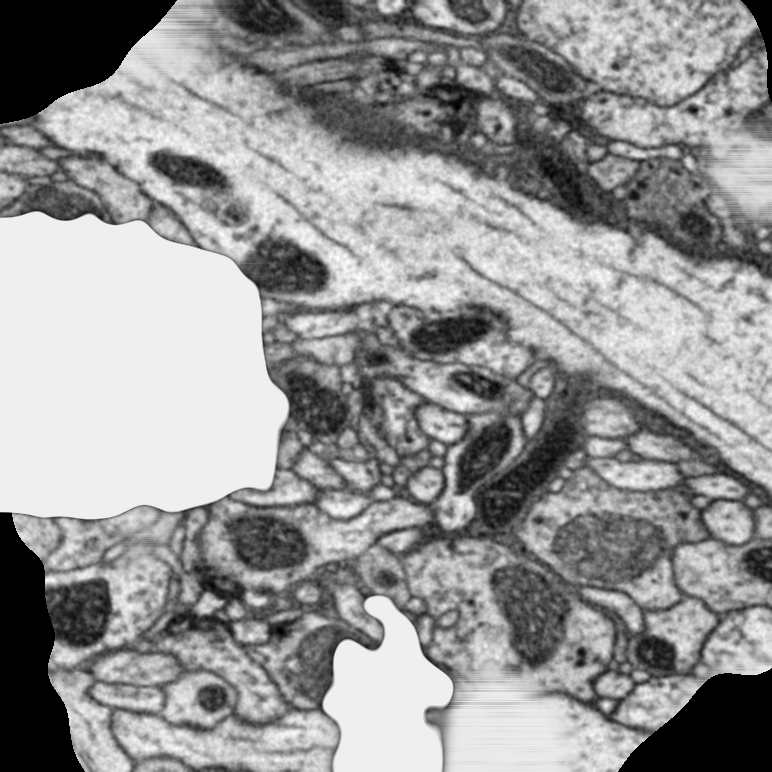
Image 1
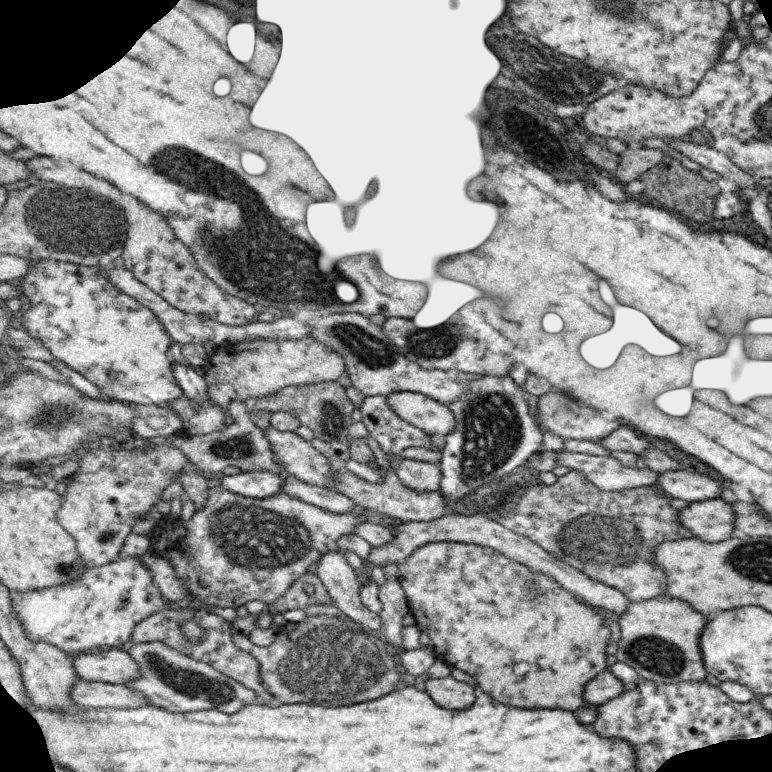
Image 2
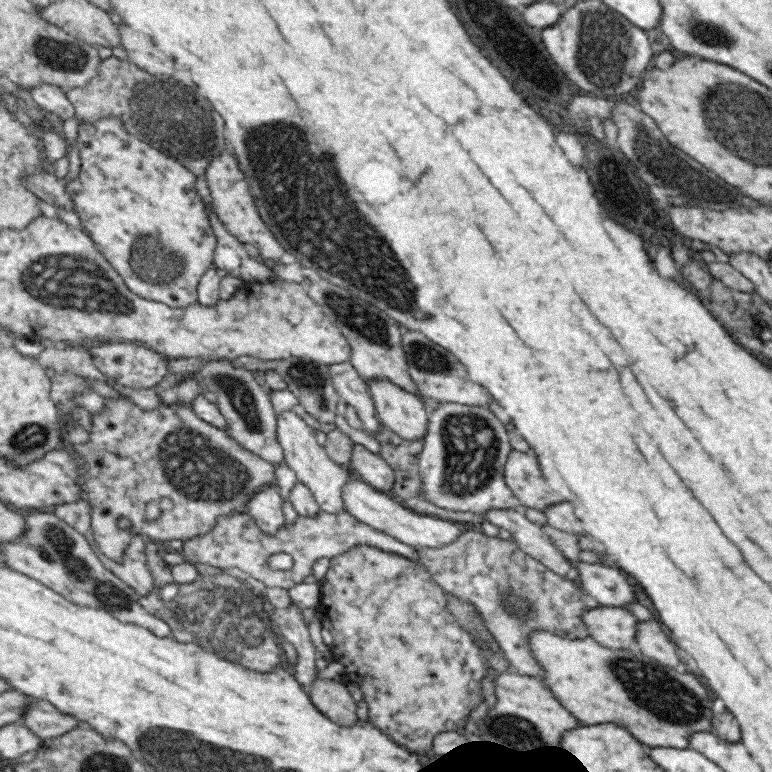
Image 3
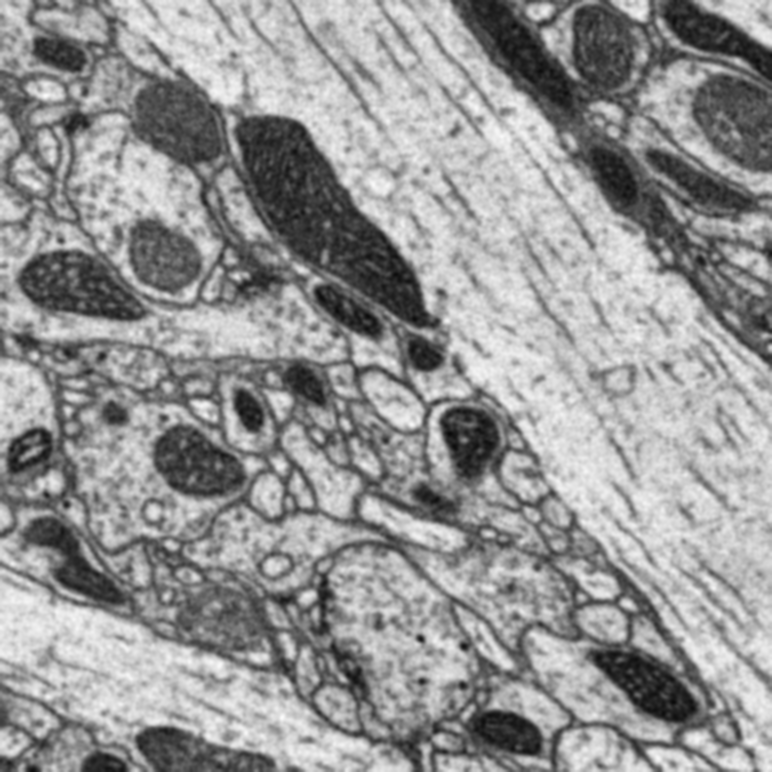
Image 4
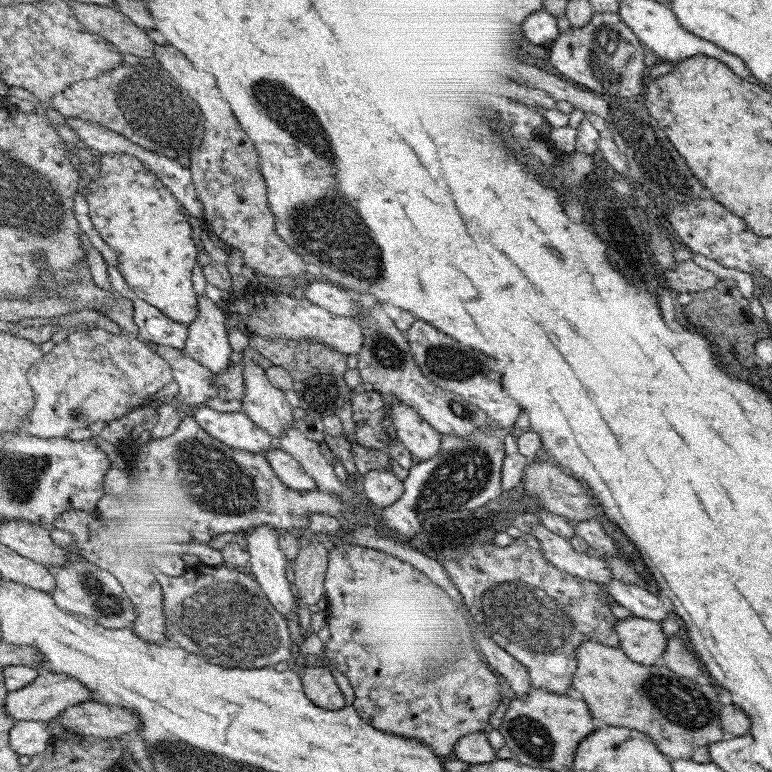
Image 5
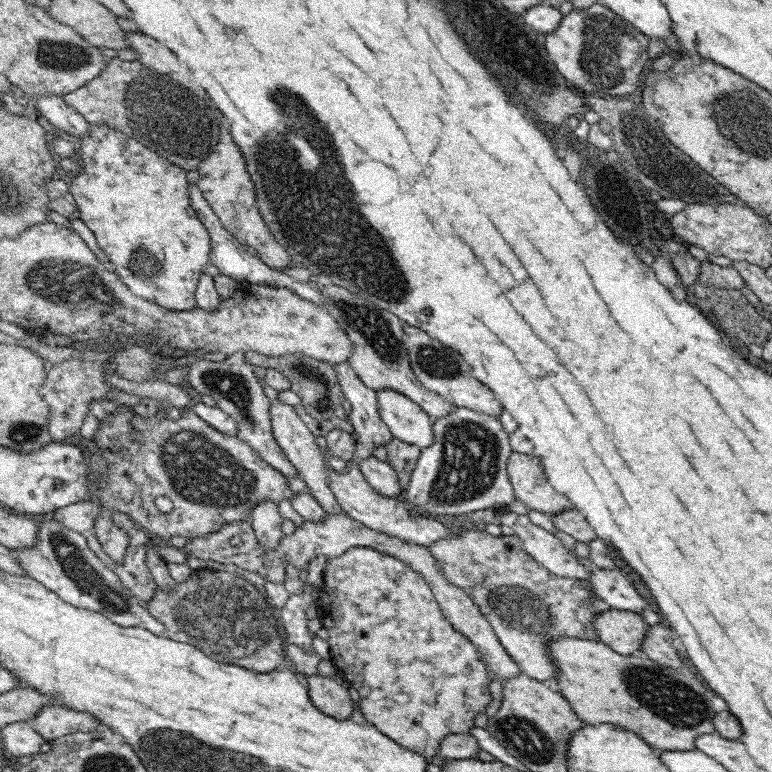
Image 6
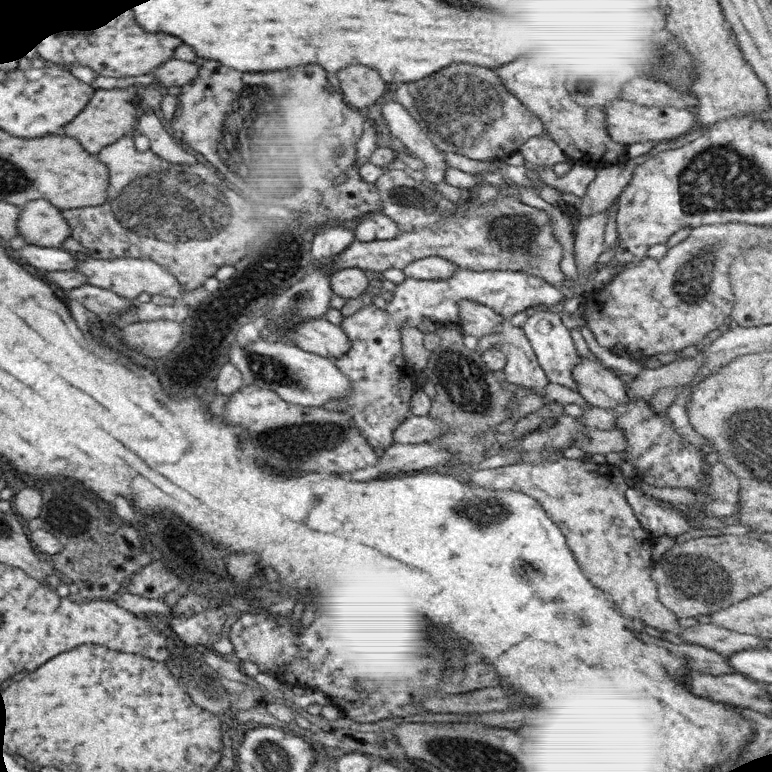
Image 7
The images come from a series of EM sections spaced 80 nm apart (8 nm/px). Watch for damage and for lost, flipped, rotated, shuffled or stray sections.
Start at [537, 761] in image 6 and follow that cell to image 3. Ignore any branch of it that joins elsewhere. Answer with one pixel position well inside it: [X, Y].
[527, 723]

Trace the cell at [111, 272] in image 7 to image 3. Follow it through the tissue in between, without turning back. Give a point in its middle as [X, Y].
[529, 537]

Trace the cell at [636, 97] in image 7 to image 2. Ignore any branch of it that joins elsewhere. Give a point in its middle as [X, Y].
[97, 694]

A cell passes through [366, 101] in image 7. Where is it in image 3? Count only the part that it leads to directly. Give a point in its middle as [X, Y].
[334, 698]

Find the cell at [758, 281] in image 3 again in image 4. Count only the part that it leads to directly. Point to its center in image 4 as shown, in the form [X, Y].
[757, 263]

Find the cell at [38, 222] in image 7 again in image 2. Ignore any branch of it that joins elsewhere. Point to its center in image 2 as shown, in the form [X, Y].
[711, 521]

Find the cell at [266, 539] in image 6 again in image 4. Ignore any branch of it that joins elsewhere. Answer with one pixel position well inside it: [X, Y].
[268, 495]

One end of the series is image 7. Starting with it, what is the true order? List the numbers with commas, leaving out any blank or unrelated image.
7, 1, 5, 2, 6, 3, 4

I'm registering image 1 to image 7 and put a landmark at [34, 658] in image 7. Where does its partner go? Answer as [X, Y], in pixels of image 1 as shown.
[716, 88]

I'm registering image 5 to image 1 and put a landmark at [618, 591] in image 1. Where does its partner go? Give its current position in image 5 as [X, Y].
[521, 664]

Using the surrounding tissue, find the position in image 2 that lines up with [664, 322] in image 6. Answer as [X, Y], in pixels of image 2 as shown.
[617, 219]

